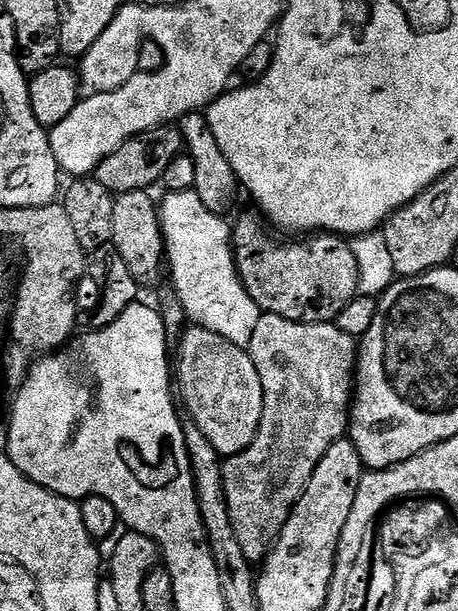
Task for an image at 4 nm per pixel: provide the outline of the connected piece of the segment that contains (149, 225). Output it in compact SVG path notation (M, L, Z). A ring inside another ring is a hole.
M150 190L134 191L118 196L113 207L113 235L111 243L121 253L129 273L139 282L140 288L155 287L165 275L165 240L163 220L157 199Z

